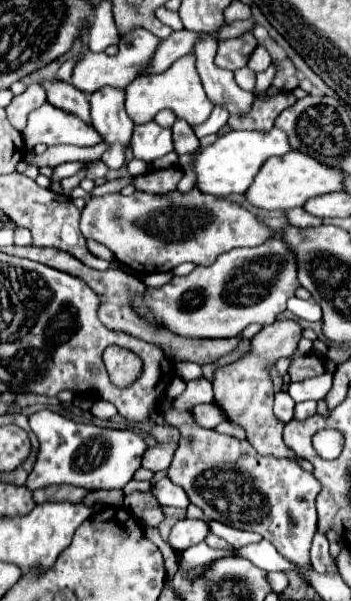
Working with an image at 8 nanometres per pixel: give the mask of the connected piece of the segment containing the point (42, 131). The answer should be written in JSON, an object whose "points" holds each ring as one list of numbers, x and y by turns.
{"points":[[49,102,29,114,29,122,23,130,23,144,31,150,37,144,73,144,94,146,103,139,92,125,81,122,77,116,67,114]]}

